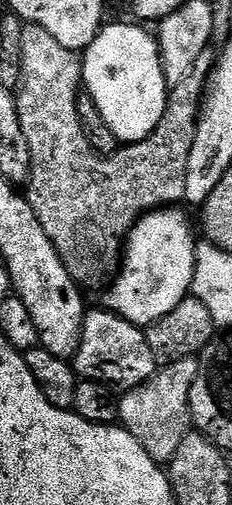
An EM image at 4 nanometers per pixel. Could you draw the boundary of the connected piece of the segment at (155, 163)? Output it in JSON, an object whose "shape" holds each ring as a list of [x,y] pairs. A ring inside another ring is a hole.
{"shape":[[[35,24],[23,27],[20,46],[22,83],[16,99],[30,150],[30,178],[24,195],[71,278],[79,286],[98,284],[115,271],[130,232],[146,213],[185,201],[188,154],[196,142],[202,93],[216,56],[210,50],[202,52],[192,74],[176,86],[178,93],[166,105],[166,119],[145,141],[146,156],[108,157],[92,150],[80,126],[78,97],[83,85],[79,53],[60,46],[48,30]]]}

